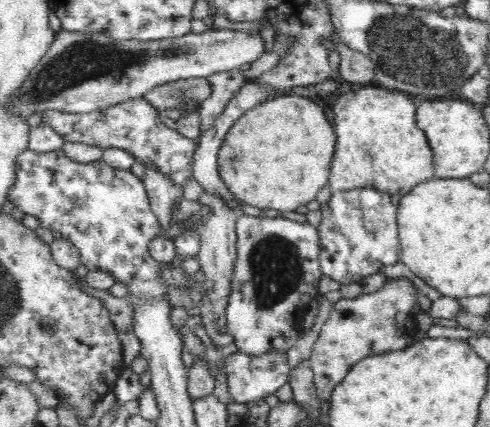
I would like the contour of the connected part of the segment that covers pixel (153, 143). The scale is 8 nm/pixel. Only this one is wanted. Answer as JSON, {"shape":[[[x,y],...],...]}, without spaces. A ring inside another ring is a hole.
{"shape":[[[137,97],[117,105],[95,110],[91,113],[67,113],[57,109],[45,109],[42,121],[46,121],[66,142],[77,141],[87,145],[106,148],[119,148],[129,152],[134,160],[147,168],[163,173],[181,190],[192,175],[192,161],[197,140],[185,137],[179,131],[168,127],[149,99]]]}

